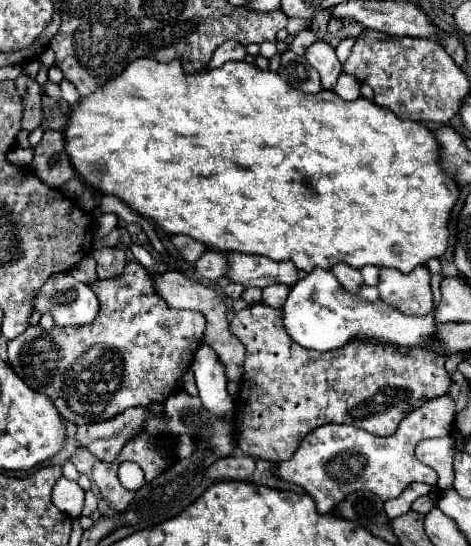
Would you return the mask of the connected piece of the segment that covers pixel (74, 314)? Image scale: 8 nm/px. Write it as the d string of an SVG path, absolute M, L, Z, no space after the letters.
M61 272L43 284L33 308L41 314L51 312L59 326L83 326L97 316L99 300L87 284L75 280L69 272Z

